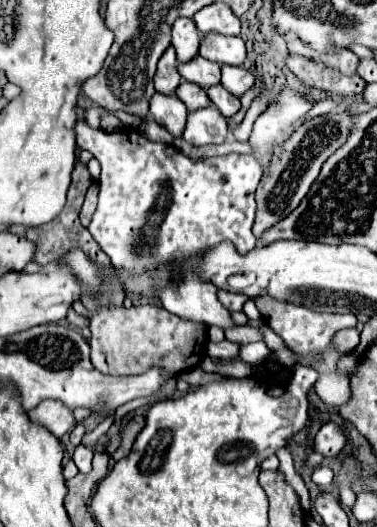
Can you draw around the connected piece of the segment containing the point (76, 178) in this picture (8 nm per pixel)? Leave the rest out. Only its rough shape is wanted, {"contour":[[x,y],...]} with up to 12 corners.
{"contour":[[77,162],[67,204],[59,218],[25,228],[35,244],[35,262],[47,264],[79,246],[109,266],[95,238],[79,222],[91,176]]}

